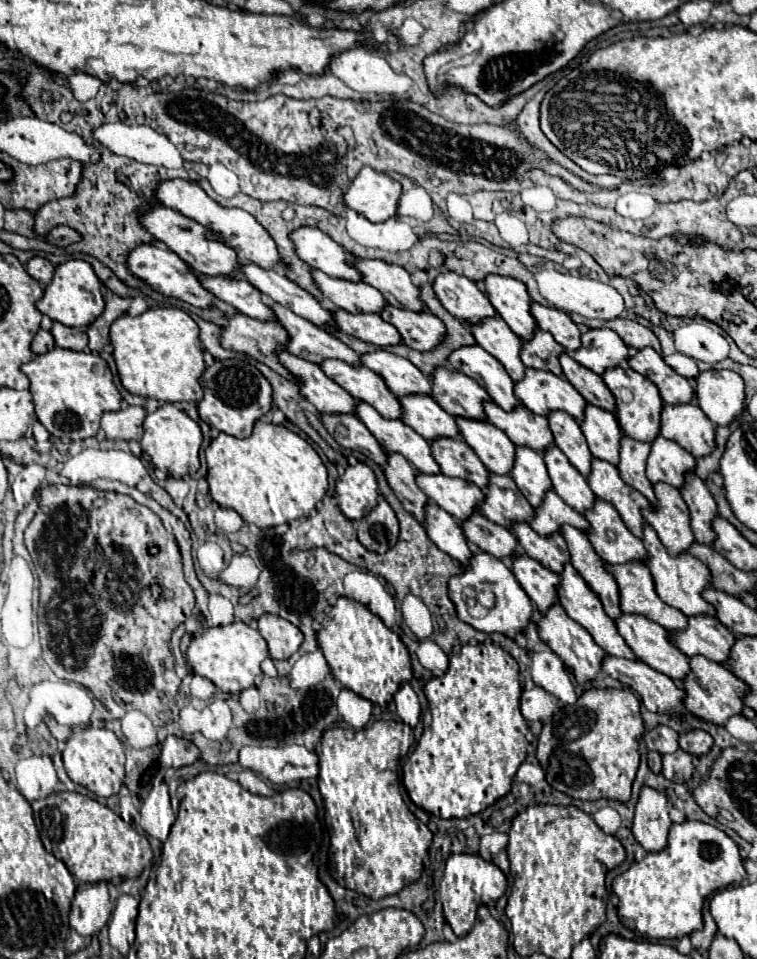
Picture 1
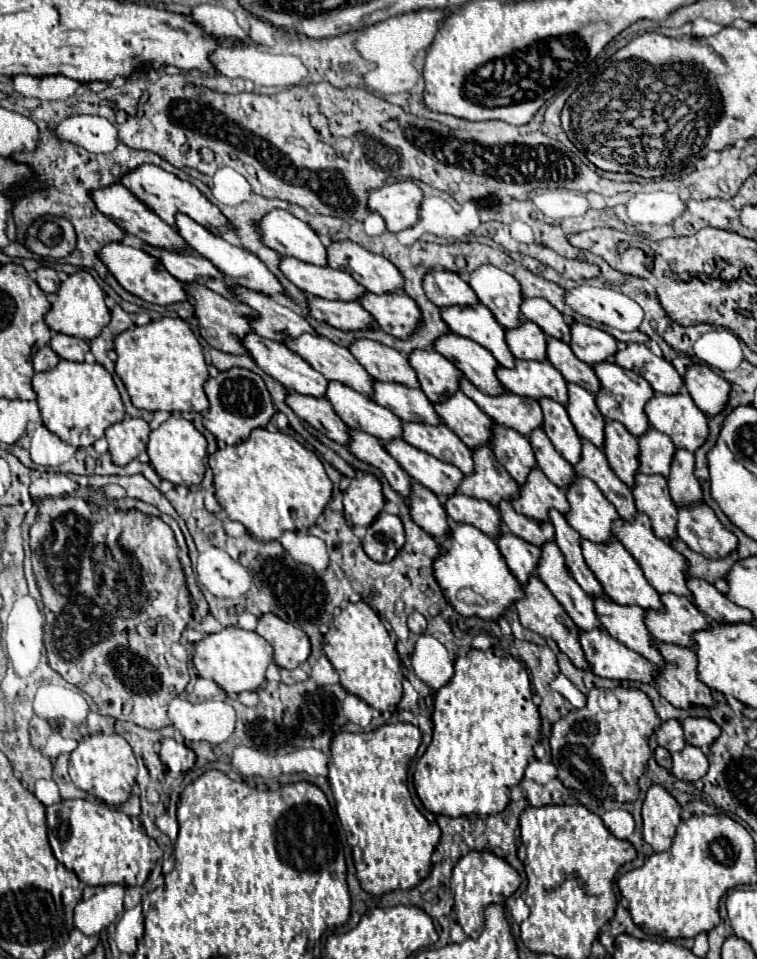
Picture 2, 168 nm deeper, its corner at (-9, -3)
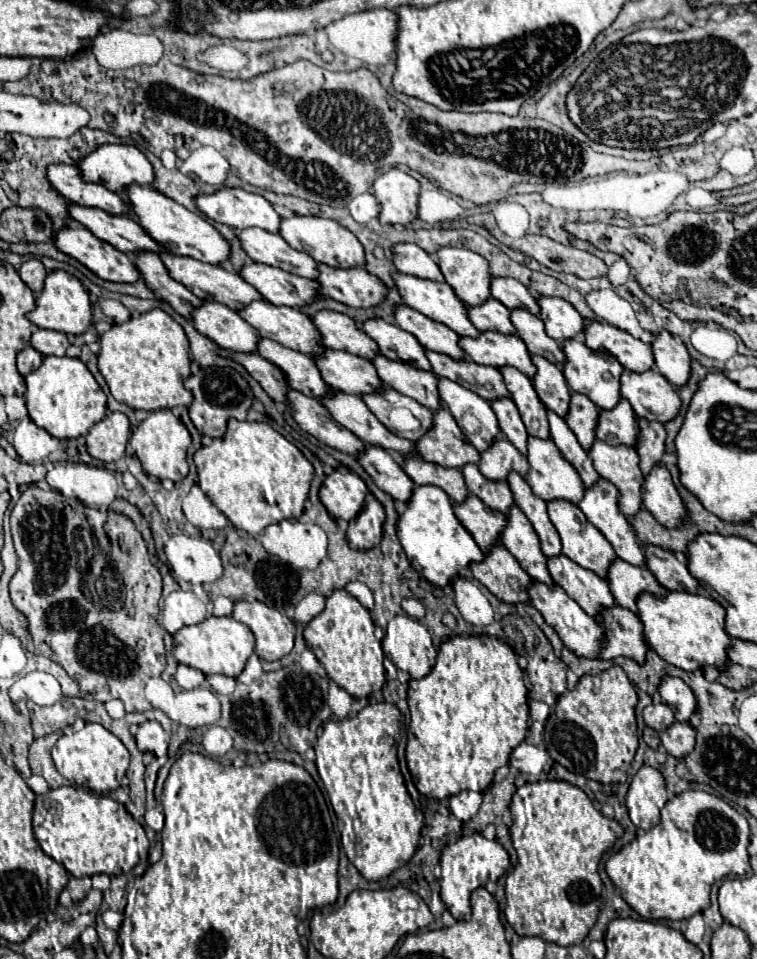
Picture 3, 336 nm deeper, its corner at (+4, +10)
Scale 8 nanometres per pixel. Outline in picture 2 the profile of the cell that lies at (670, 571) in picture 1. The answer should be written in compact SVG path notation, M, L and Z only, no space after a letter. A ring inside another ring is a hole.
M639 512L633 522L617 520L617 522L613 524L613 534L615 534L615 538L633 554L633 558L635 558L637 564L641 566L645 578L649 580L649 584L651 584L659 594L677 594L677 596L691 598L691 590L687 588L689 560L687 560L683 554L679 554L677 550L673 550L669 542L663 542L661 538L657 538L657 536L653 534L651 522L649 522L649 518L645 518L645 514Z

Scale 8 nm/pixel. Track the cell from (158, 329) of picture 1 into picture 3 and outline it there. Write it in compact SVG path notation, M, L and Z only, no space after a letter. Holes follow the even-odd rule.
M152 309L134 315L122 325L112 325L100 337L98 369L112 397L132 409L158 411L192 403L192 393L184 387L190 375L190 345L184 329L162 309Z

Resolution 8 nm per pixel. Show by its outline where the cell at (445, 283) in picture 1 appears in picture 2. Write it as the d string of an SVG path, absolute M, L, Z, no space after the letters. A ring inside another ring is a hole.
M433 270L425 276L423 288L427 298L439 308L479 304L479 298L473 288L457 272Z

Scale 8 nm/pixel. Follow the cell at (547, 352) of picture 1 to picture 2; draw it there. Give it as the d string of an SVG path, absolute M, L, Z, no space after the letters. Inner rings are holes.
M523 320L519 328L507 330L505 336L509 342L509 350L513 352L515 358L537 360L537 362L547 360L547 336L535 322Z

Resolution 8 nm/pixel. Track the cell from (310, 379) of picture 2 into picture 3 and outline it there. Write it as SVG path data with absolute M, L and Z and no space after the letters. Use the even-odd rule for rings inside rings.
M204 301L190 311L192 325L198 333L212 339L222 349L240 349L240 353L256 351L256 329L248 325L236 311L218 301Z

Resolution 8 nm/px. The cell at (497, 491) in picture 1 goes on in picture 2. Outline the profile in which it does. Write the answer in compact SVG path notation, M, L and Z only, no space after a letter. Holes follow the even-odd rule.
M477 448L473 450L475 460L475 474L465 476L465 482L461 482L459 490L465 496L487 500L493 508L499 506L501 500L517 500L519 498L519 486L509 478L509 472L497 462L491 448Z

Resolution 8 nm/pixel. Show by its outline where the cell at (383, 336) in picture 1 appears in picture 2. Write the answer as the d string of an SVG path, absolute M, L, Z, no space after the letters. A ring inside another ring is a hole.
M309 296L309 308L313 318L323 320L343 332L373 330L373 326L377 324L375 318L359 302L339 302L339 300L333 302Z

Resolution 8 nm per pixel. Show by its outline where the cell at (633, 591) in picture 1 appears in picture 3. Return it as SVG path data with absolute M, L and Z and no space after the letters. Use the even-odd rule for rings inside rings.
M552 499L546 503L548 505L548 517L552 521L552 525L556 527L560 541L562 541L562 553L566 557L572 557L572 561L576 561L578 565L584 565L586 569L592 569L594 573L600 573L600 577L606 579L604 569L608 569L608 561L612 561L612 557L616 557L612 545L608 545L606 537L594 527L588 525L588 519L584 517L584 513L580 513L580 509L566 501L566 499Z

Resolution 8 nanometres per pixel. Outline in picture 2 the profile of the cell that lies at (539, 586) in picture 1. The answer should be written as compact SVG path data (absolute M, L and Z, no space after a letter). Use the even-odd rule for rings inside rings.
M501 534L497 540L499 552L503 554L511 574L525 586L531 576L537 574L537 566L541 560L541 550L515 534Z

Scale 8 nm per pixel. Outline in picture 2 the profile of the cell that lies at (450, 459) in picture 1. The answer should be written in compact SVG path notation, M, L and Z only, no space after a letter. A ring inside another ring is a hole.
M403 424L403 440L441 462L457 466L465 476L475 472L473 452L449 430L447 426L429 426L429 424Z

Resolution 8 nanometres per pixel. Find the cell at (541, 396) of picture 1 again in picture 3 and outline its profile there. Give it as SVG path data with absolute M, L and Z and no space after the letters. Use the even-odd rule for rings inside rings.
M482 331L476 339L460 337L460 349L480 365L488 367L516 367L524 375L532 377L536 367L530 361L530 353L516 335L504 335L498 331Z

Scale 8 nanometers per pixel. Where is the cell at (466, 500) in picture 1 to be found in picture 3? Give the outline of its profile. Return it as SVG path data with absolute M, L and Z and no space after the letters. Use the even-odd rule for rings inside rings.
M330 389L330 395L318 399L328 413L348 431L352 431L356 437L360 437L364 443L380 445L384 449L394 449L398 453L416 453L412 441L402 439L394 435L392 431L384 429L376 417L372 417L372 411L360 401L358 395L348 395L338 389Z

